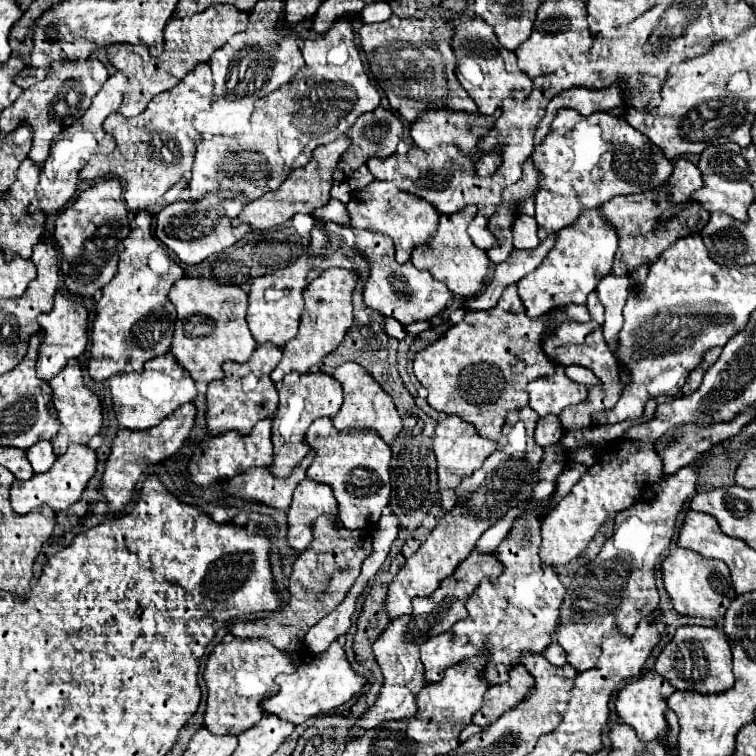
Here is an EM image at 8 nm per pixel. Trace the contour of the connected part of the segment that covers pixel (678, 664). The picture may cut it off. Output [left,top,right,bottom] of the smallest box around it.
[656,626,734,694]

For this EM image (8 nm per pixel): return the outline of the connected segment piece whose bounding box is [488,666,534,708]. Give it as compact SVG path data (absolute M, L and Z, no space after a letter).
M522 666L510 668L508 674L510 680L506 684L498 684L490 688L488 696L500 696L502 702L508 702L508 708L514 708L518 702L522 702L522 698L526 698L526 694L530 694L534 678L530 678L530 674L522 670Z

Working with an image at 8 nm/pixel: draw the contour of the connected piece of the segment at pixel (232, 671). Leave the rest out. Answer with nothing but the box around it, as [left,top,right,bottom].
[204,638,302,736]

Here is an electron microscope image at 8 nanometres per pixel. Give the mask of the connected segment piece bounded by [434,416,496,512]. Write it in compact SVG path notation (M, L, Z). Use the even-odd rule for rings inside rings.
M446 416L436 424L436 436L434 436L434 454L438 462L438 488L442 498L442 510L450 512L454 508L454 486L462 482L462 478L470 476L474 470L478 470L484 460L496 450L496 442L482 440L478 434L474 434L474 428L468 426L468 422L462 422L458 416Z

